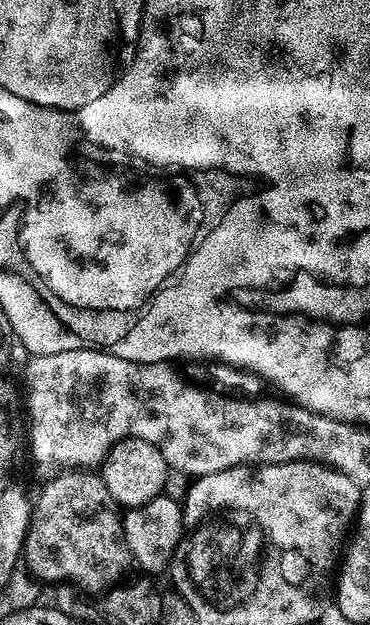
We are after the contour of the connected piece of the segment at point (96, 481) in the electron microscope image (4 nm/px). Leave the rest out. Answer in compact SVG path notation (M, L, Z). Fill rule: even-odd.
M66 472L46 480L41 487L37 501L35 497L32 502L29 526L25 532L24 568L38 582L68 583L89 595L101 595L114 588L124 578L121 576L128 571L129 565L131 566L131 558L125 542L122 510L111 491L107 491L107 483L103 483L100 472Z

